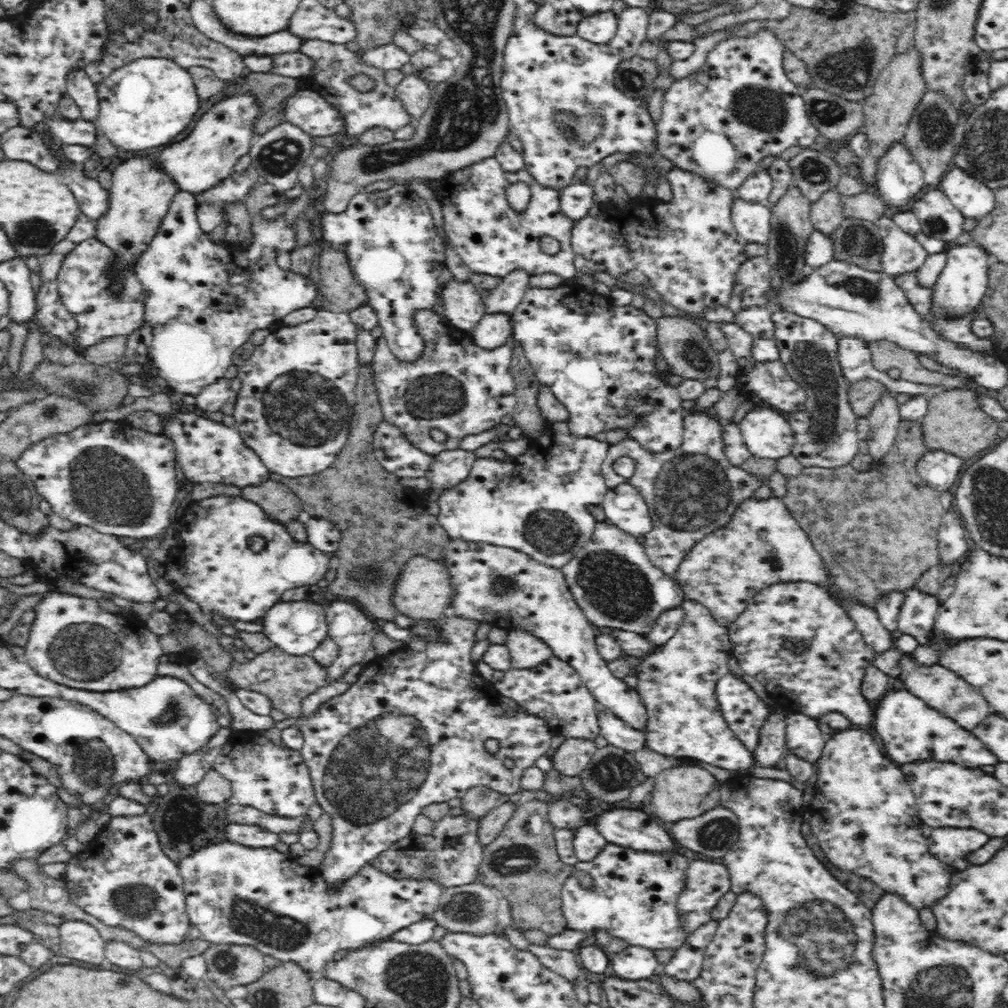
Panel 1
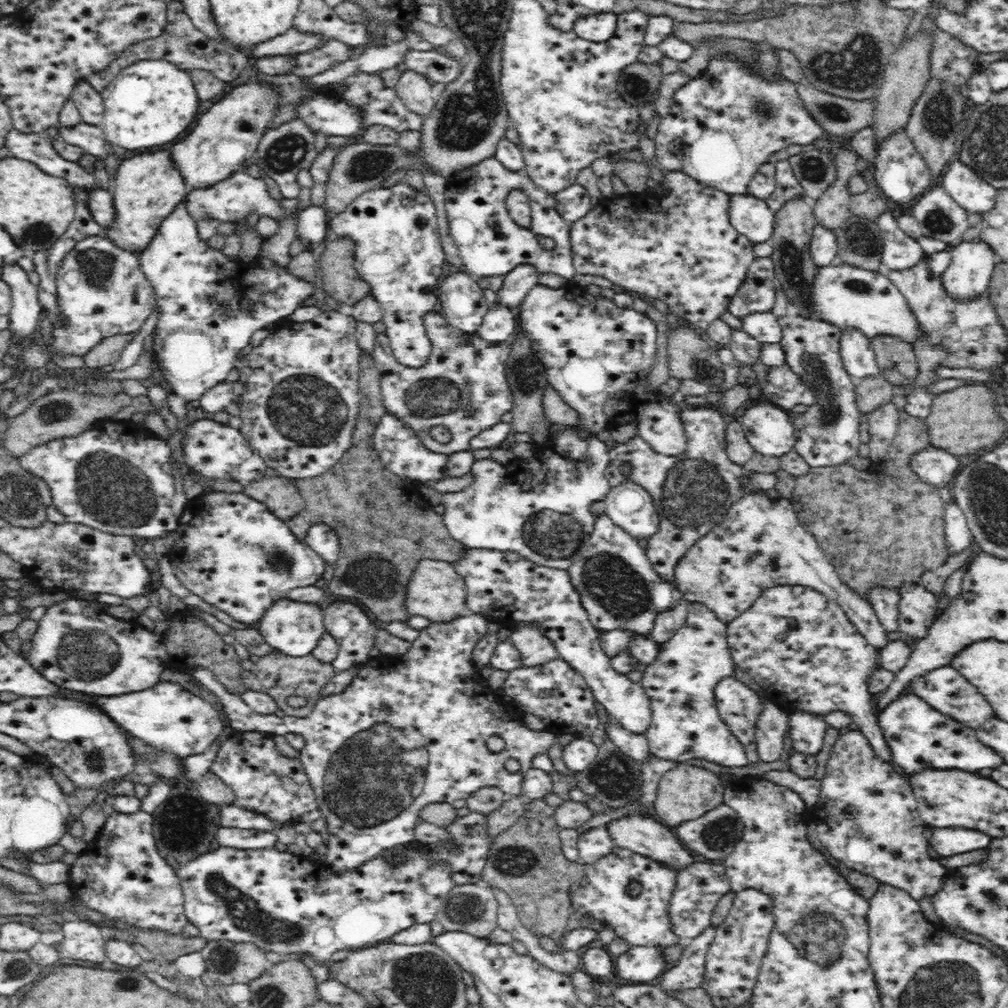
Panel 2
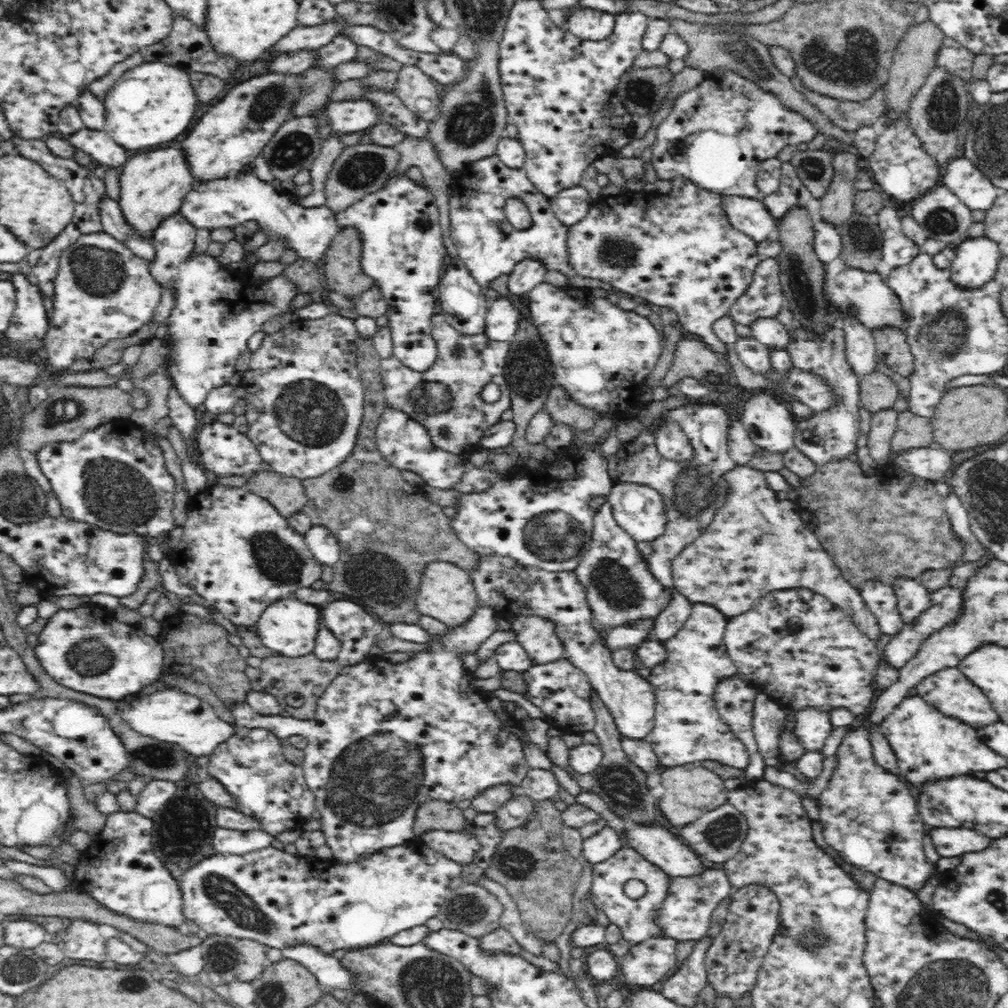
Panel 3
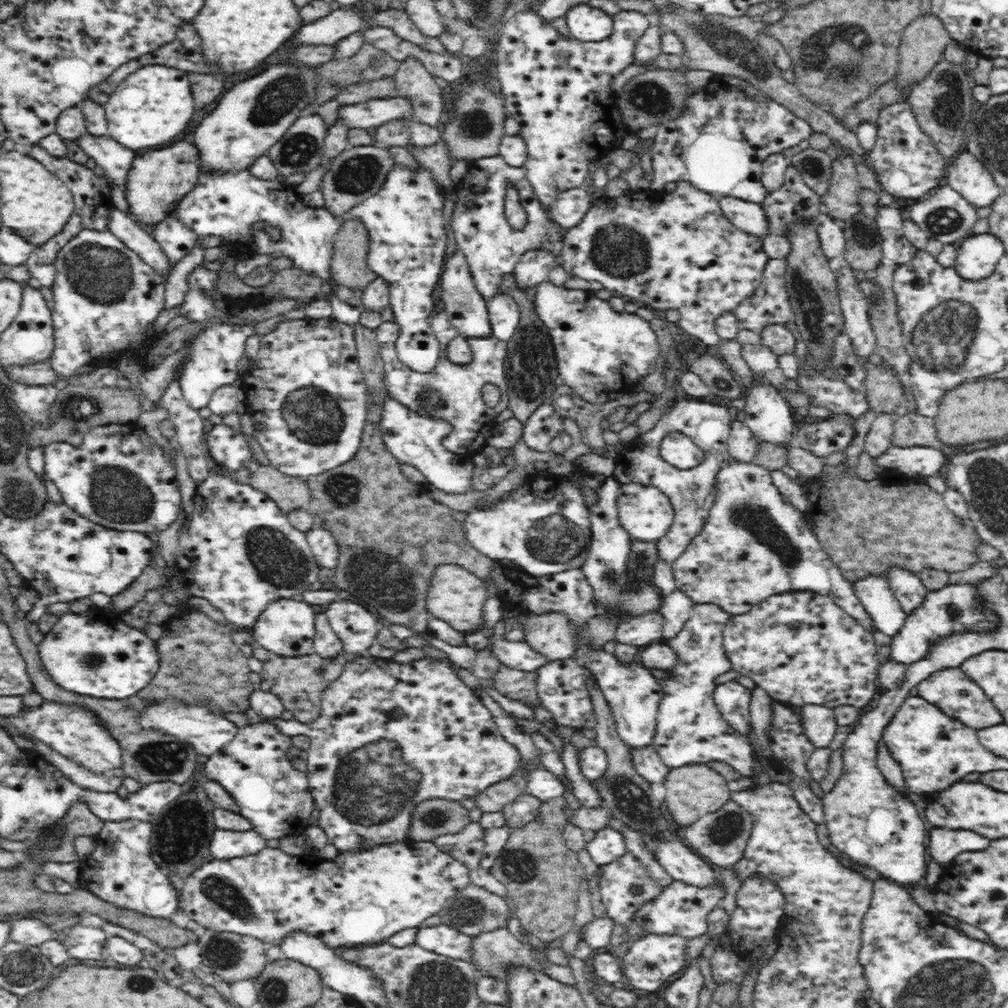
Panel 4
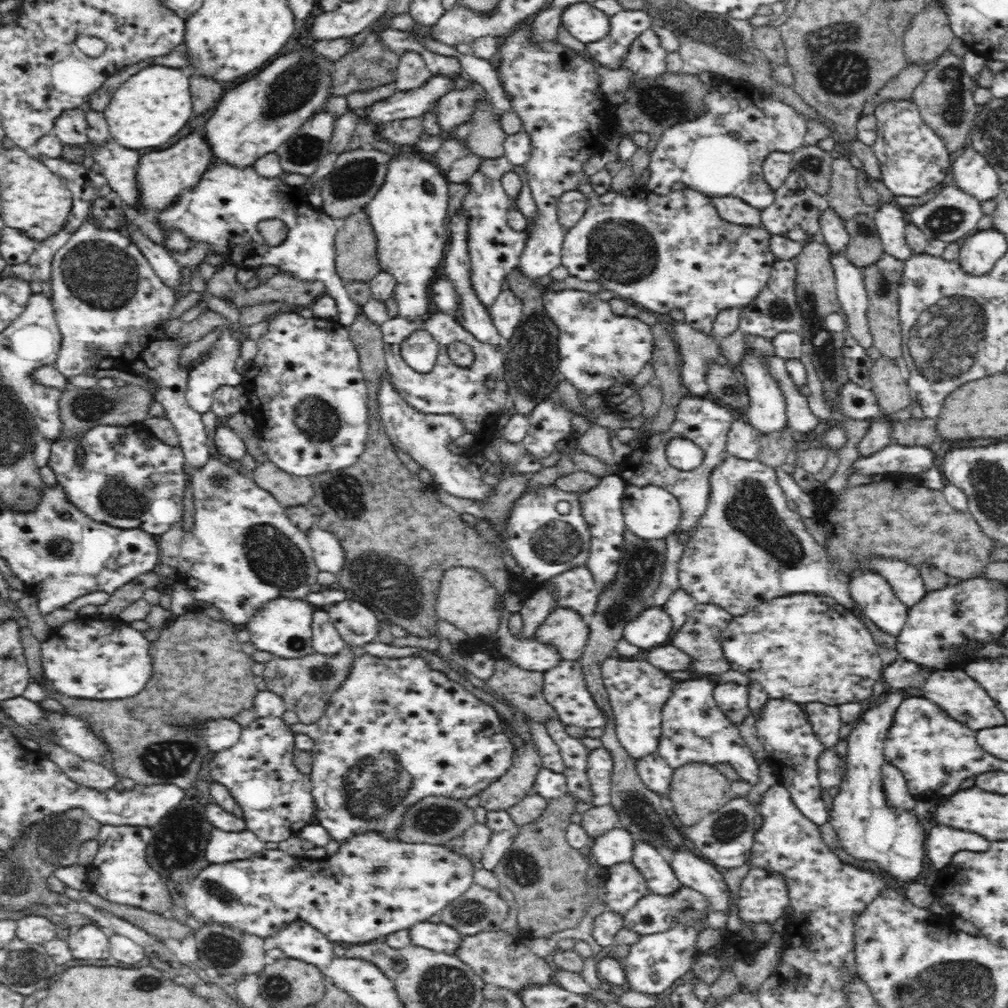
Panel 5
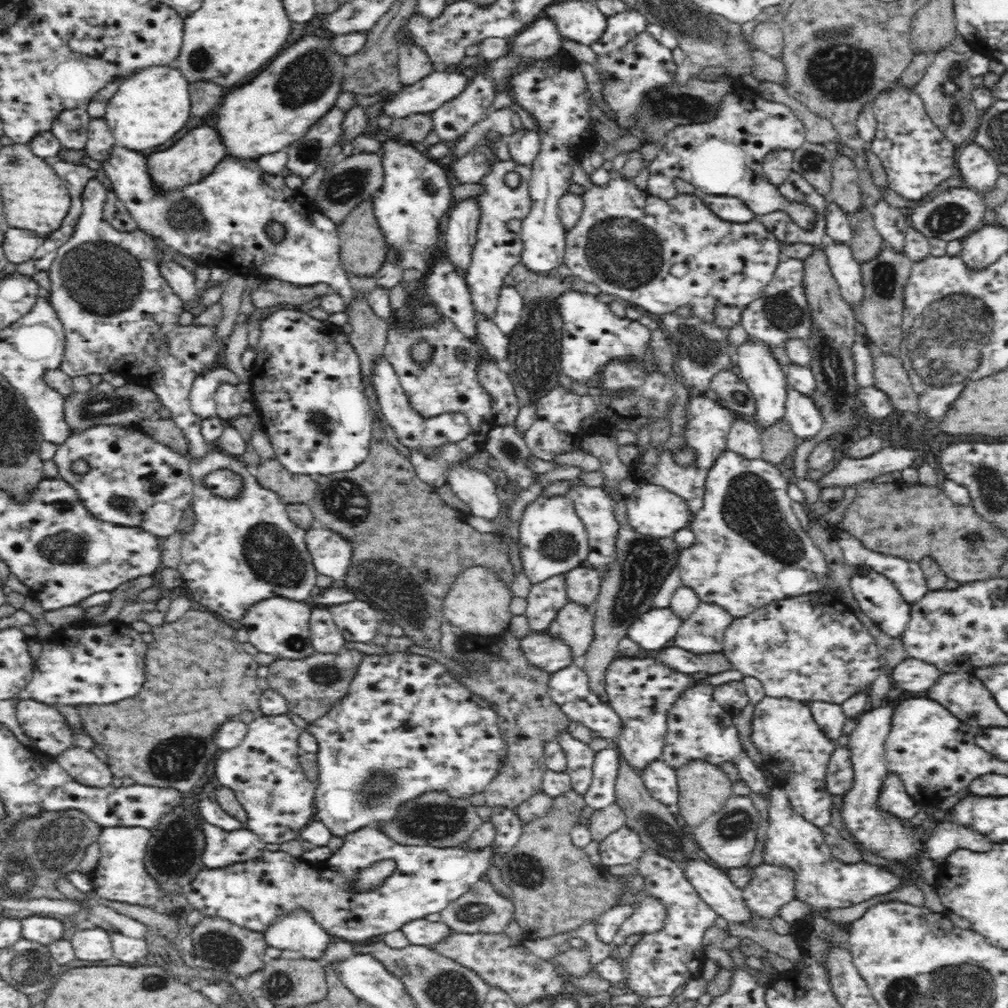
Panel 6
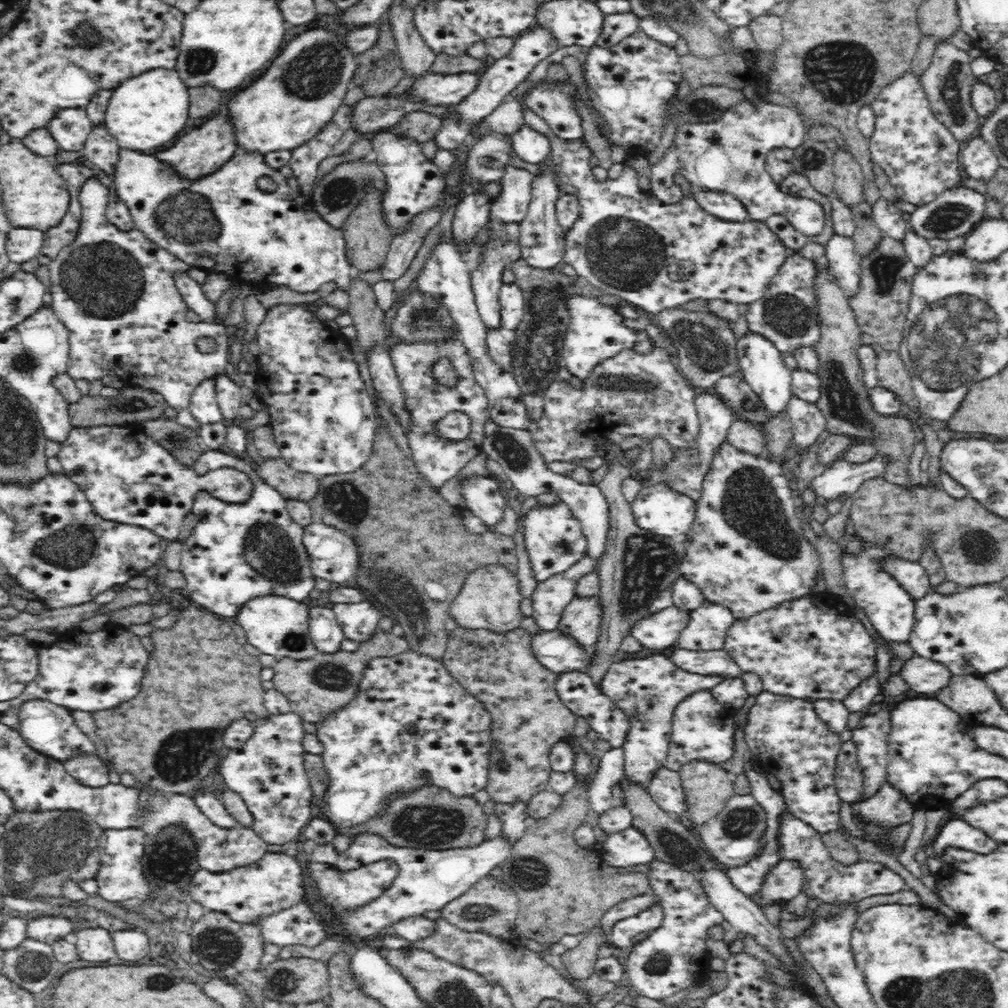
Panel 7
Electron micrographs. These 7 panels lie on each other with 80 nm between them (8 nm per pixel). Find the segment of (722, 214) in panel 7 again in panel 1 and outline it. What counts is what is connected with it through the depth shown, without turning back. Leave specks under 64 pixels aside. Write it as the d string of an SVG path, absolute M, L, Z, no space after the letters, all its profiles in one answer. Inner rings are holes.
M735 197L731 206L731 221L737 233L749 243L768 243L771 236L772 209L760 201Z

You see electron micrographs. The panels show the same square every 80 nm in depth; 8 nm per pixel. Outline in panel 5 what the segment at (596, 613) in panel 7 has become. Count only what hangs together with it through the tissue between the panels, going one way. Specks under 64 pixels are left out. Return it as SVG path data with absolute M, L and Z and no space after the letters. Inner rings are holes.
M558 607L534 634L536 639L556 645L566 661L582 658L588 636L588 618L570 607Z

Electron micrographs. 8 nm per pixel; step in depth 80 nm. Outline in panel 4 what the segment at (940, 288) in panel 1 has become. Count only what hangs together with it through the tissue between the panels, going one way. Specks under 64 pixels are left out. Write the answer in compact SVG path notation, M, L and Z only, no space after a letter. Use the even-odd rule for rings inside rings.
M990 232L972 234L961 240L957 247L958 256L953 267L968 280L990 276L1005 253L1004 241Z

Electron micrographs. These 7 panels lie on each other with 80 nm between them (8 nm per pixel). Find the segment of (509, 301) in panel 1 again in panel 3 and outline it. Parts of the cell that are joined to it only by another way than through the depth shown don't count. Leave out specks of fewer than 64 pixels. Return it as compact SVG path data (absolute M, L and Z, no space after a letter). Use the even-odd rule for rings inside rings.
M524 257L511 272L508 278L508 289L514 295L526 296L537 284L543 283L548 267L542 259Z

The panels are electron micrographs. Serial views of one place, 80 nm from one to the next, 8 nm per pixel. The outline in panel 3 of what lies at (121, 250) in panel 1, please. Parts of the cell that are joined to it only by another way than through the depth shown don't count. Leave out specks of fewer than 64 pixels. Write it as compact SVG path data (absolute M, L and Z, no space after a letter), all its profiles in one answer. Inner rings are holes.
M184 148L154 150L142 156L134 156L127 164L128 166L124 164L122 168L118 203L126 221L142 235L150 237L163 220L179 212L184 196L192 190L196 182L193 168Z

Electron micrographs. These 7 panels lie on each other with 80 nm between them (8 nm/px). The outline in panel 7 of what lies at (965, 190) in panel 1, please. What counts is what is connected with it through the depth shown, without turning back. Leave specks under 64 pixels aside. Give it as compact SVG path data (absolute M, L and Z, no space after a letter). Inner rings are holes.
M982 136L973 137L963 143L960 160L964 175L976 180L991 180L999 168L999 160L992 145Z

